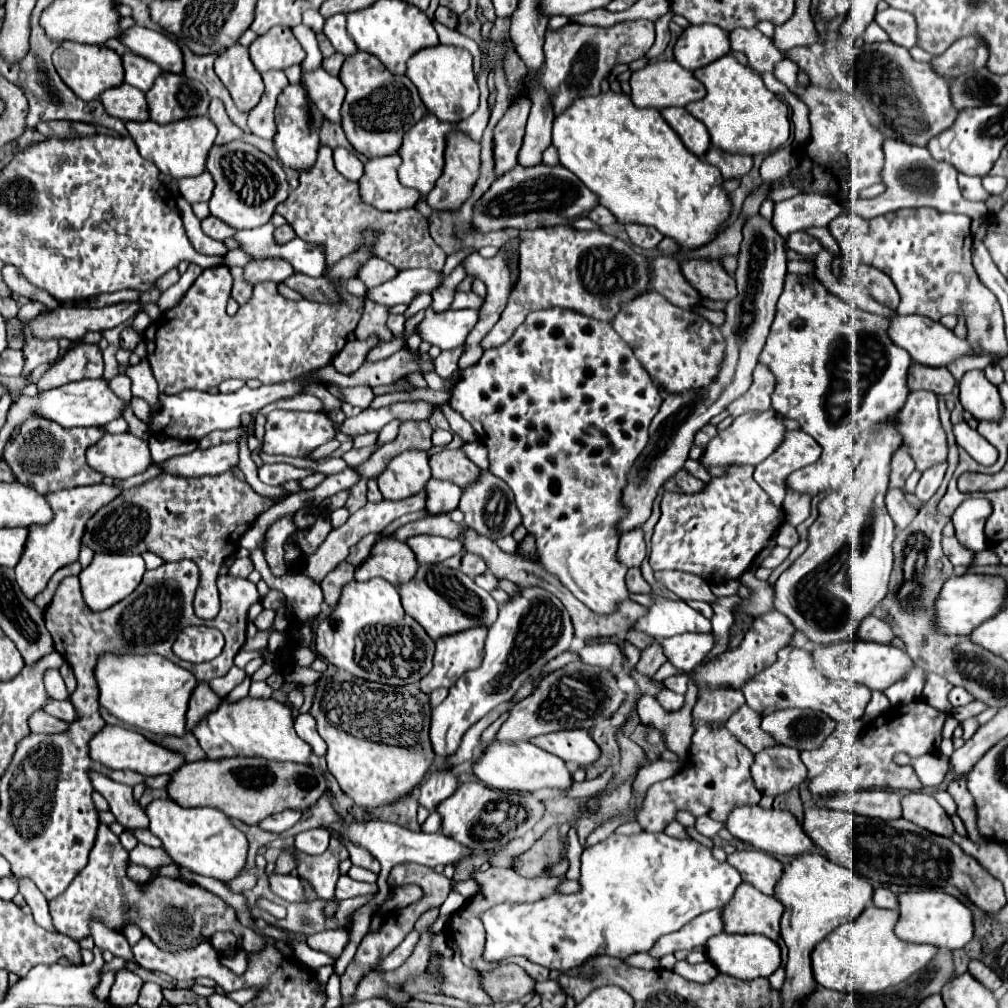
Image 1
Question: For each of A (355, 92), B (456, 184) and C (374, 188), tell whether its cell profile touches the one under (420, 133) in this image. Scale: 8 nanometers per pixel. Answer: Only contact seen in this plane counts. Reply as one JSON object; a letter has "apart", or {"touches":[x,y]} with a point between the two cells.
{"A":{"touches":[410,129]},"B":{"touches":[444,163]},"C":{"touches":[400,180]}}

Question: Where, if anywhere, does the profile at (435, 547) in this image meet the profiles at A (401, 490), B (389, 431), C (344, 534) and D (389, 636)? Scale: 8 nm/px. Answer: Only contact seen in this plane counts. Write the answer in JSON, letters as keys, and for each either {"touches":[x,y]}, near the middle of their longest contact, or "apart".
{"A":"apart","B":"apart","C":"apart","D":"apart"}

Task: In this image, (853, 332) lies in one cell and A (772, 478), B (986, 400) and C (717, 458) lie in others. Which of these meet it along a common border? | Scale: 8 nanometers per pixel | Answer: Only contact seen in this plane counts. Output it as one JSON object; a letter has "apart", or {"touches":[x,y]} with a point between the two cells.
{"A":{"touches":[798,469]},"B":"apart","C":{"touches":[778,411]}}

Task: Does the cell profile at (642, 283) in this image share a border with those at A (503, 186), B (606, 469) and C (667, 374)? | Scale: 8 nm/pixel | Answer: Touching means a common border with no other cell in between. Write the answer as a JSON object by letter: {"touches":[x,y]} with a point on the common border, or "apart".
{"A":{"touches":[543,227]},"B":{"touches":[550,308]},"C":{"touches":[628,300]}}

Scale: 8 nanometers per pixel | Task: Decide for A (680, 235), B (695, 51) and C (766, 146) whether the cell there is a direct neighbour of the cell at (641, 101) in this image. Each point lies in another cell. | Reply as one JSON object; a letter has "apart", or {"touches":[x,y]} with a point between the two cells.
{"A":{"touches":[642,108]},"B":{"touches":[682,66]},"C":{"touches":[702,85]}}

